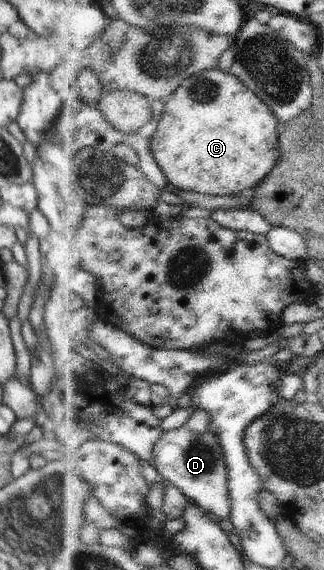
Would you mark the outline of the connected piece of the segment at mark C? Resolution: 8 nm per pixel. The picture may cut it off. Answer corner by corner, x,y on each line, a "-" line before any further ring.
209,69
205,72
193,75
183,83
183,86
165,102
163,118
159,126
155,128
153,150
158,164
167,176
169,182
191,192
206,195
235,195
241,194
247,188
257,188
274,170
282,160
283,151
281,146
282,122
278,120
276,112
256,92
253,92
238,76
230,71
223,72
221,69

